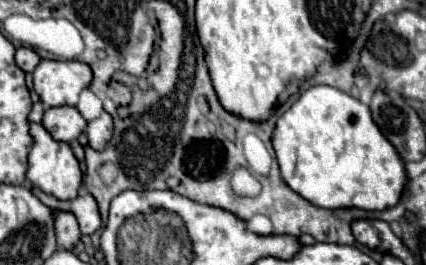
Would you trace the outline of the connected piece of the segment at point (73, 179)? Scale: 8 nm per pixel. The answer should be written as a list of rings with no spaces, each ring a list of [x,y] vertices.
[[[30,124],[32,148],[28,154],[28,170],[26,178],[46,194],[52,194],[58,200],[72,200],[78,196],[78,188],[82,182],[82,170],[78,160],[74,158],[70,146],[66,142],[54,140],[42,124]]]

